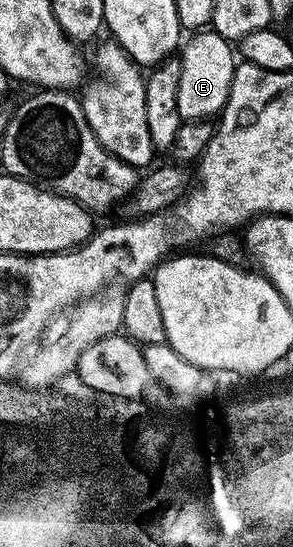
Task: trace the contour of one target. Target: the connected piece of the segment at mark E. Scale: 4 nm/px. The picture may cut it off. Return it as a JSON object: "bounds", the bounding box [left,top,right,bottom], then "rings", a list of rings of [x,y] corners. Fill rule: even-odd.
{"bounds":[176,29,236,121],"rings":[[[212,29],[193,32],[180,47],[180,81],[176,105],[183,121],[210,121],[221,112],[232,89],[236,51],[231,40]],[[235,55],[235,59],[234,59]]]}

